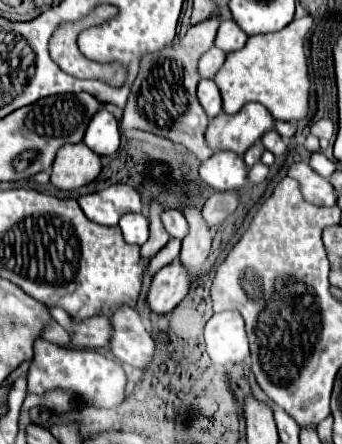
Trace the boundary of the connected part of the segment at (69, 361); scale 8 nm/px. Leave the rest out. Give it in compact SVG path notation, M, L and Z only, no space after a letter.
M43 338L35 342L35 356L31 360L31 376L27 378L27 392L43 394L51 388L63 388L71 394L85 396L99 408L115 408L125 398L125 372L119 362L109 360L93 350L73 350L51 344Z

